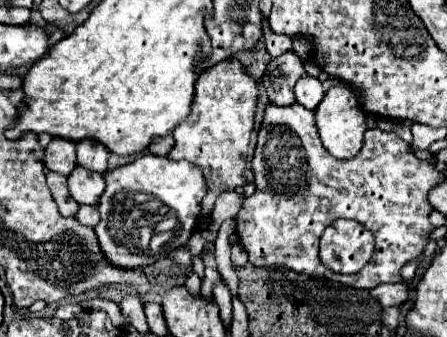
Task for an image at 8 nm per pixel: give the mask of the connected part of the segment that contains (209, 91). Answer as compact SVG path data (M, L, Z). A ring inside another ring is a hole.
M225 59L209 69L205 69L195 83L195 97L189 117L177 125L173 131L175 147L171 149L171 159L185 159L195 163L207 181L207 195L203 199L203 215L213 211L215 199L229 189L245 185L245 159L251 129L255 125L259 87L257 81L247 75L243 65L235 59Z

